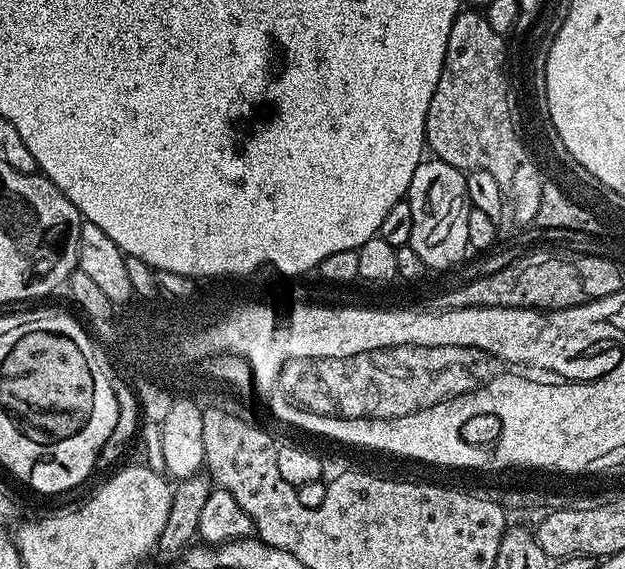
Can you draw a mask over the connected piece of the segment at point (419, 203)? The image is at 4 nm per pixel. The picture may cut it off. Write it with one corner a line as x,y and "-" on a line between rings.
421,159
414,178
410,178
406,201
410,206
413,230
407,247
414,250
425,269
452,268
464,255
470,252
466,238
468,217
467,175
461,169
450,166
445,160

